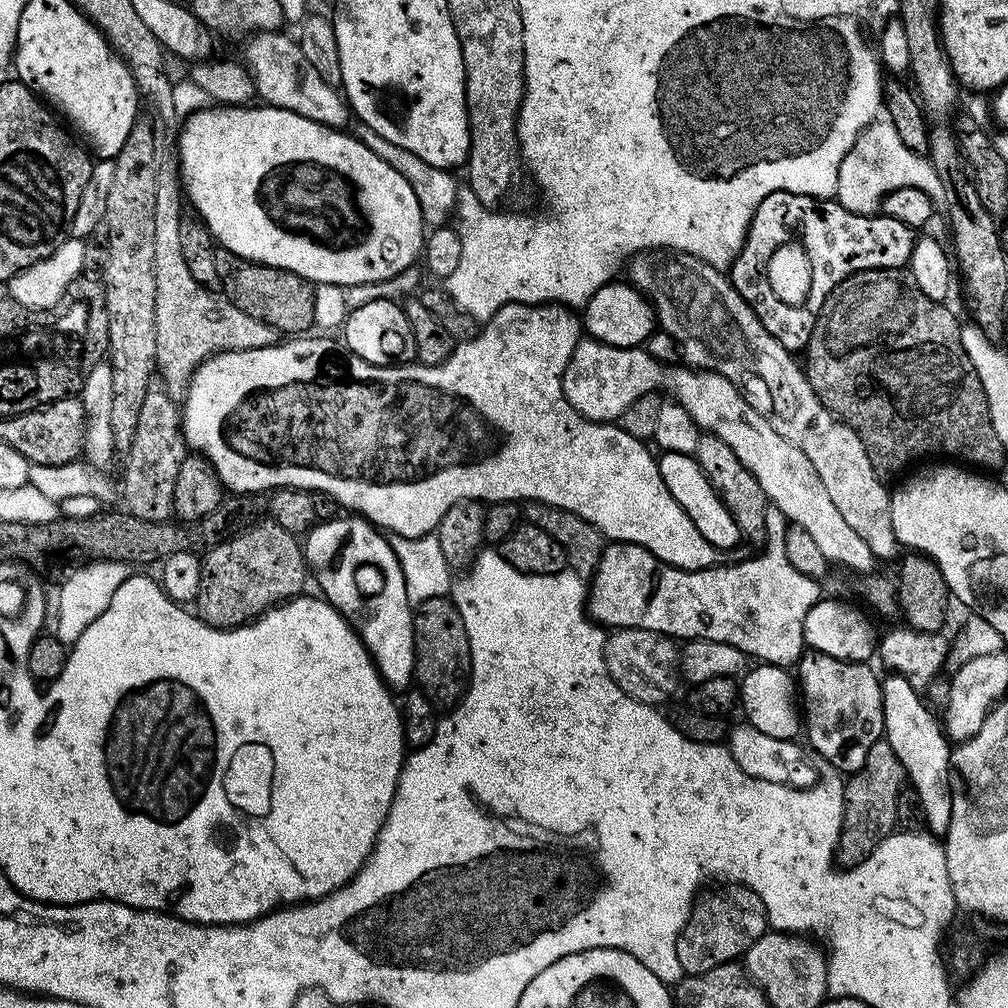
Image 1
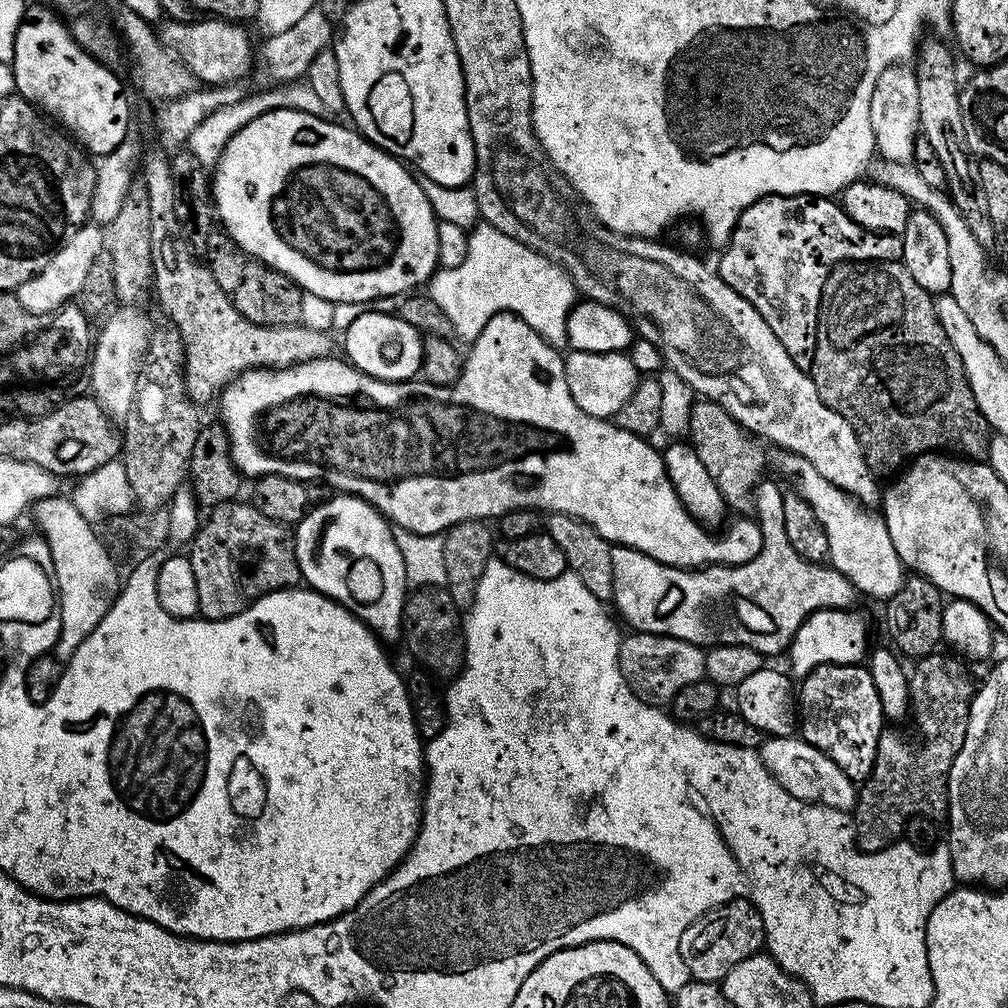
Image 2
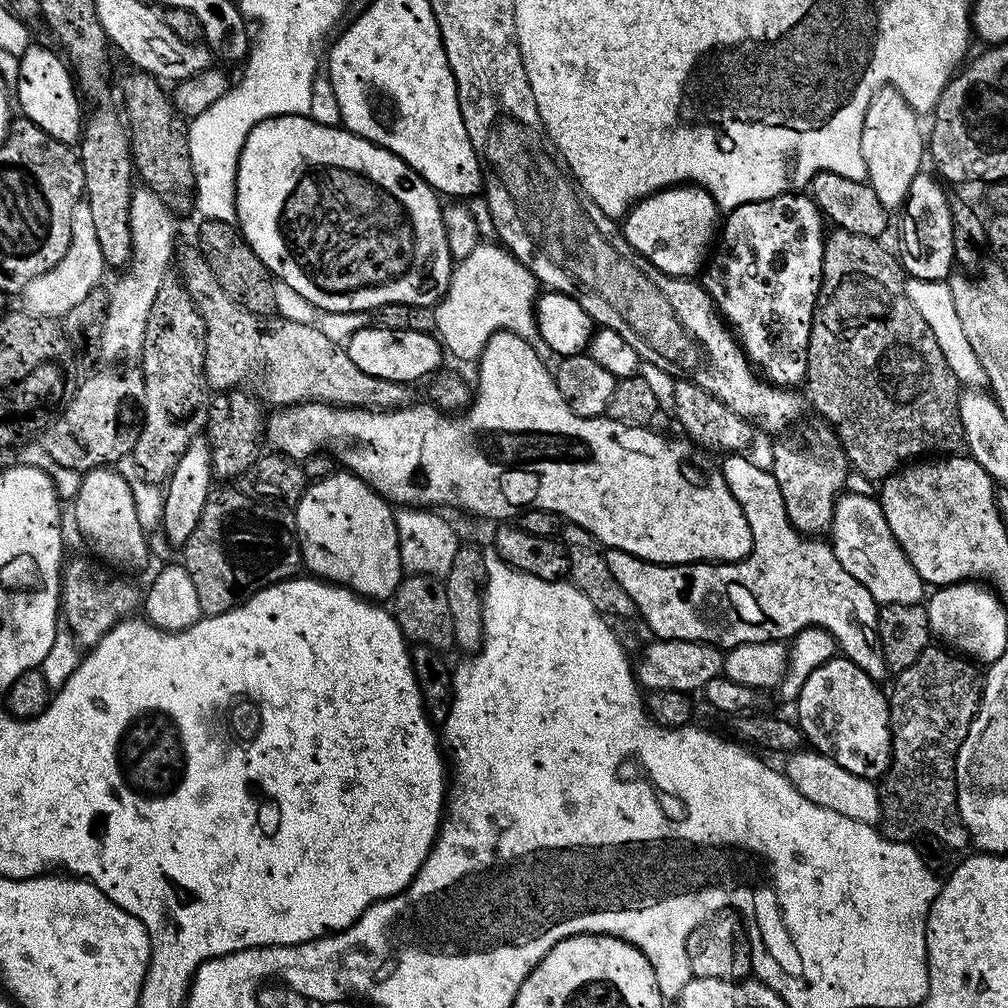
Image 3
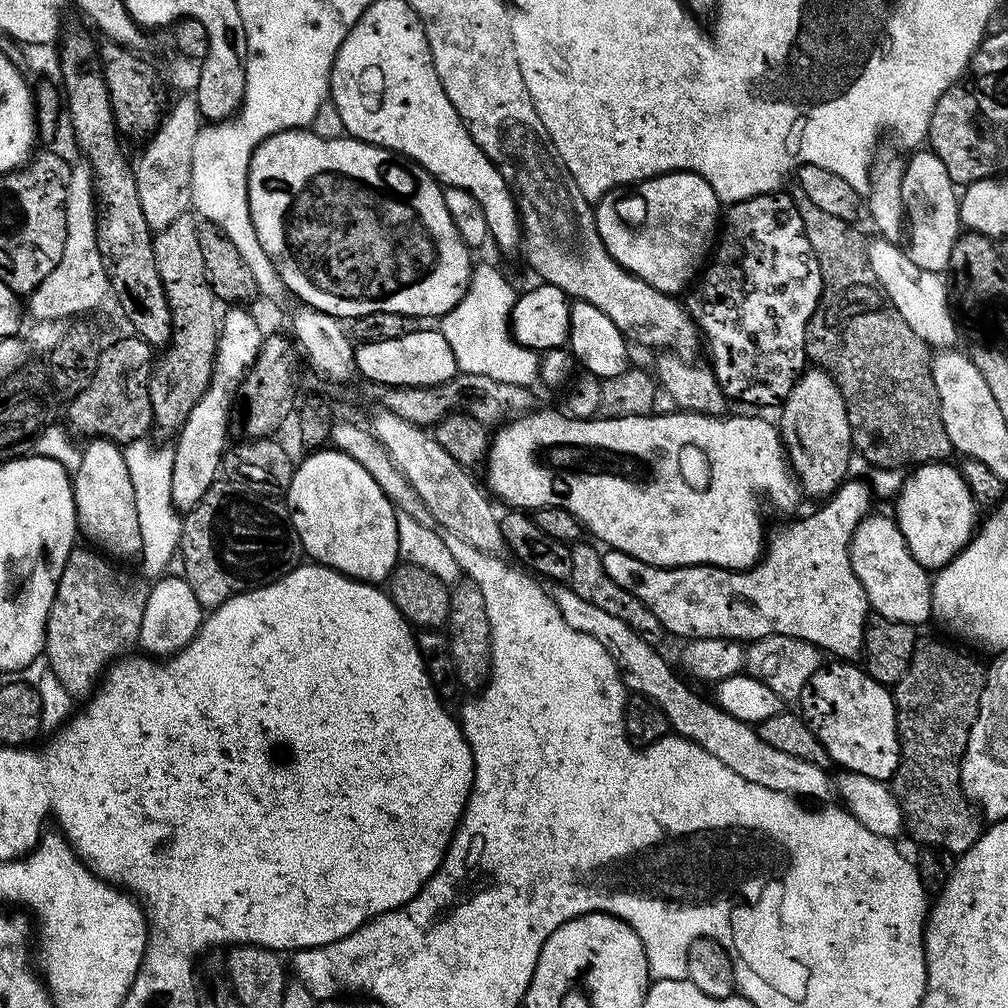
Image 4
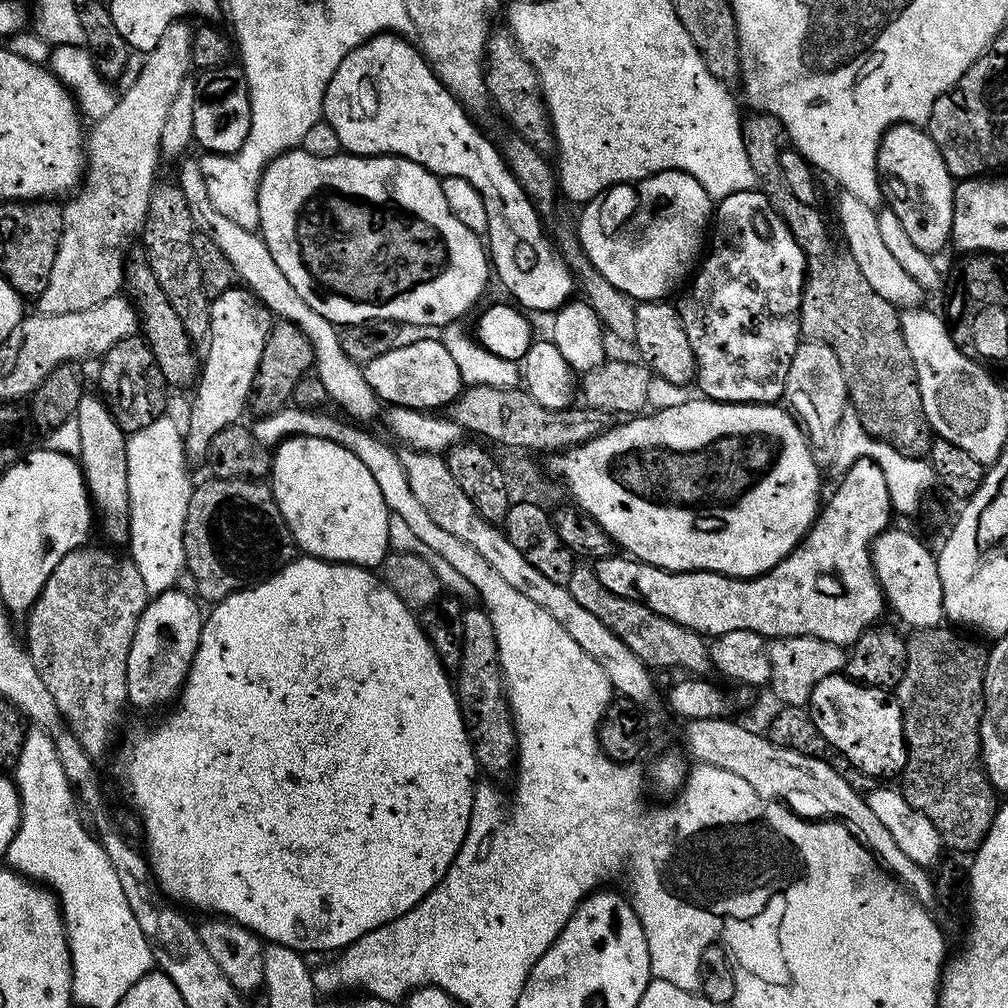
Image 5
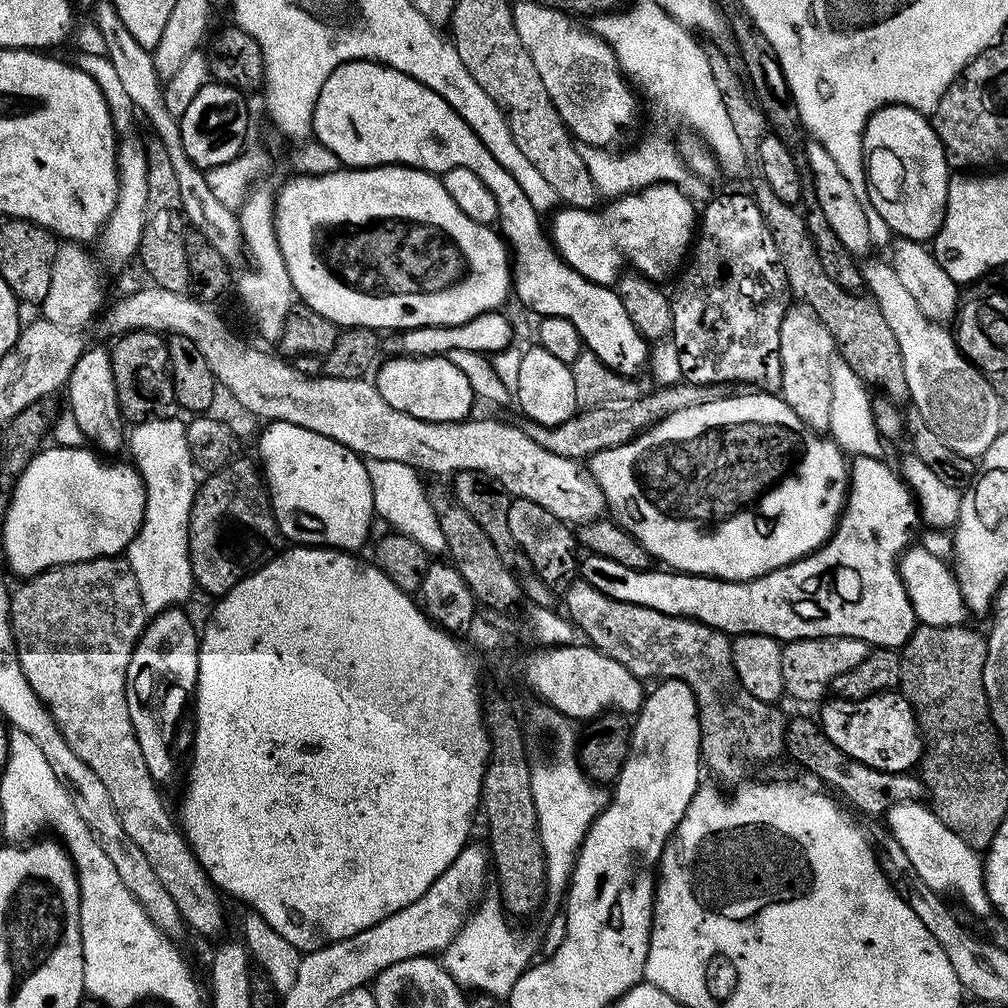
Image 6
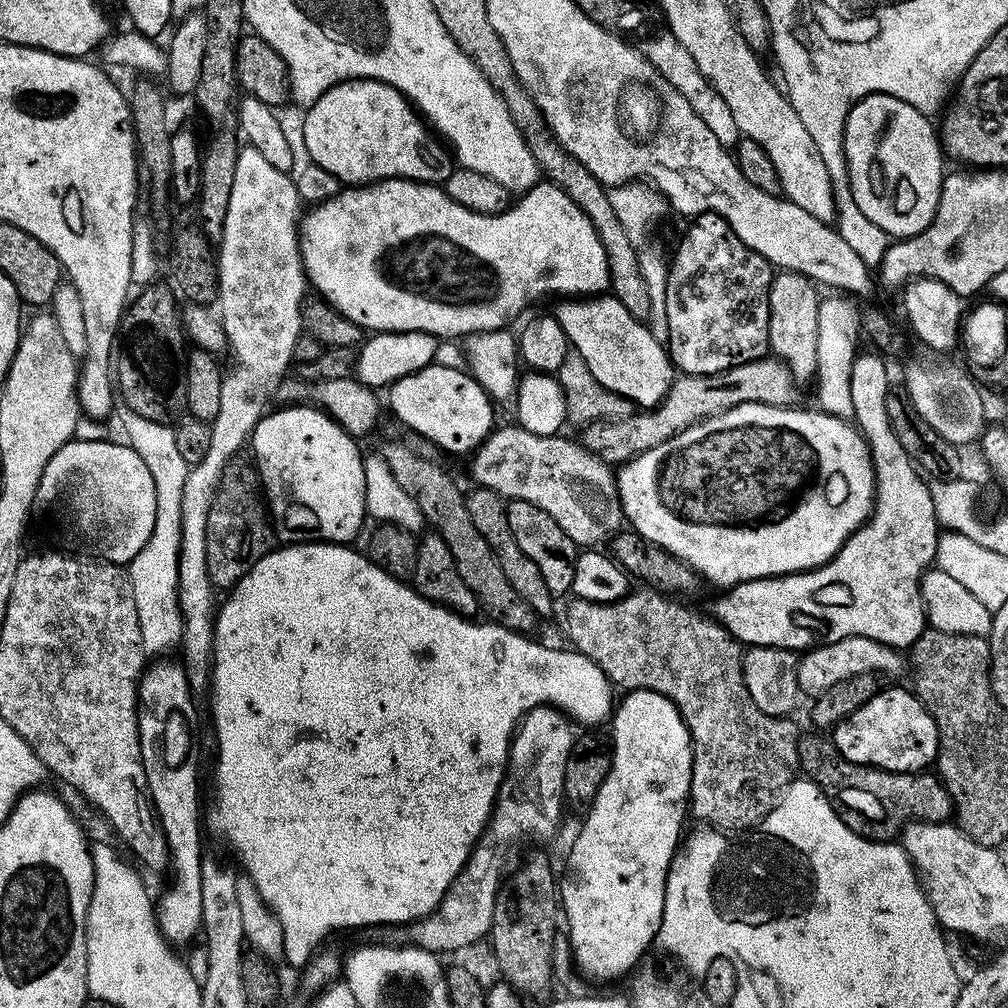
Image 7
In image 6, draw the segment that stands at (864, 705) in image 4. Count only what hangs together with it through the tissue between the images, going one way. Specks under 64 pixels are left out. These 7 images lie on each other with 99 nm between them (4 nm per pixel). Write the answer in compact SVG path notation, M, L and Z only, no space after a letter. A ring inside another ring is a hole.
M899 691L879 692L877 696L861 700L828 698L820 706L818 723L826 738L830 738L838 750L850 754L850 758L883 772L906 772L919 765L924 742L920 739L912 705Z

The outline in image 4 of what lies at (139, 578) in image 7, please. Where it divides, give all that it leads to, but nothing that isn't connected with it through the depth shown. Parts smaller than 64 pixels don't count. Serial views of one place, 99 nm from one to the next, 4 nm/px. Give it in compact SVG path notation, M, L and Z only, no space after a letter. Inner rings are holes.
M145 438L123 445L123 457L131 481L134 482L135 506L138 507L142 535L143 550L140 555L140 562L144 564L142 570L147 577L156 578L165 573L164 568L179 549L182 516L172 504L173 447L159 448L150 441L151 439Z

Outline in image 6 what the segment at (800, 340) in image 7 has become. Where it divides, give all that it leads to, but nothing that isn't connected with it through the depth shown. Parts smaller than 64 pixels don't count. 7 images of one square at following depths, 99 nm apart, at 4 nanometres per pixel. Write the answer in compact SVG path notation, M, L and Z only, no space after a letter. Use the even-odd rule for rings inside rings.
M796 302L788 307L780 327L778 392L807 428L821 434L828 432L830 422L830 366L836 355L834 338L822 326L818 314L808 304Z

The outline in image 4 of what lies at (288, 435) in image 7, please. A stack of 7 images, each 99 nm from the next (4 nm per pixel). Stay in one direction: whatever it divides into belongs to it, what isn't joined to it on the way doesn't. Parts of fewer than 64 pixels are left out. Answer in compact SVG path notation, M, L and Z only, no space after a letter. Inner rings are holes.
M328 446L323 450L309 452L303 457L304 461L297 463L292 469L292 481L286 493L286 503L292 517L292 528L298 534L300 547L308 552L313 561L332 568L343 576L351 576L354 580L363 580L366 584L379 585L387 581L388 575L396 568L400 560L398 550L397 509L391 500L366 474L366 466L354 462L344 452L337 452Z

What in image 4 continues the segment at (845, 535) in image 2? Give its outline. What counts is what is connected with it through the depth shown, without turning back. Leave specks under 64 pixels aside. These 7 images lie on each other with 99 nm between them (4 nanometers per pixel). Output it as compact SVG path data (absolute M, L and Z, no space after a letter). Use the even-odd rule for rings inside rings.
M881 514L865 516L852 535L850 546L850 562L858 582L862 582L864 593L868 599L869 609L882 618L890 618L894 622L906 622L913 626L921 626L932 616L932 580L929 569L923 568L910 554L906 546L906 538L902 538L902 530L895 519Z

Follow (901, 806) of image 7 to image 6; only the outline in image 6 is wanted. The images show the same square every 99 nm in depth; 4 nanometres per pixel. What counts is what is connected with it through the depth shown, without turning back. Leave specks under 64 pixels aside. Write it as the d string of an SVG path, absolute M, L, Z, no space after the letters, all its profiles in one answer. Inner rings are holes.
M808 716L791 717L784 731L784 752L796 764L801 764L812 776L817 776L824 784L833 788L833 793L841 792L854 807L862 812L876 816L887 813L896 804L911 804L919 801L925 795L919 775L911 771L883 772L877 768L866 766L850 754L838 750L830 738L826 738L824 729L815 719Z

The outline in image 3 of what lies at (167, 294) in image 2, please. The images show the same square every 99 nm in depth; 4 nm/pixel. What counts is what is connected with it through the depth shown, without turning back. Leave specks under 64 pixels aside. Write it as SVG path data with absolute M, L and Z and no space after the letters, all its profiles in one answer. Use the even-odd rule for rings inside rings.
M195 243L183 244L178 248L179 275L184 281L190 298L198 306L206 326L206 362L204 377L212 390L236 390L244 384L256 371L264 372L264 392L268 400L276 406L319 402L333 406L343 406L348 410L400 410L413 403L411 387L408 384L397 384L394 380L374 378L374 374L366 374L358 370L348 357L347 351L339 343L326 338L316 324L292 322L283 318L261 318L257 313L246 310L222 286L218 286L218 278L214 278L214 270L206 266L204 257Z

